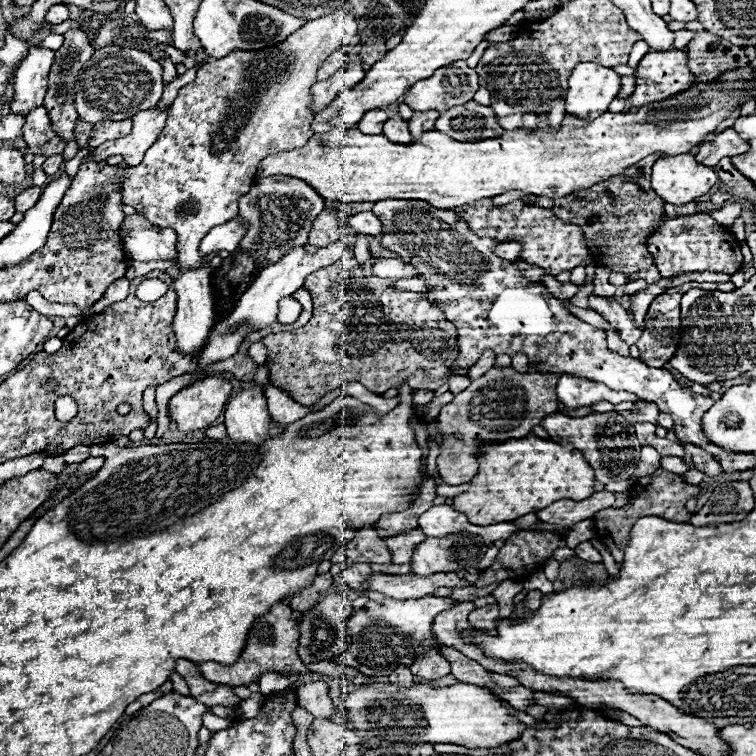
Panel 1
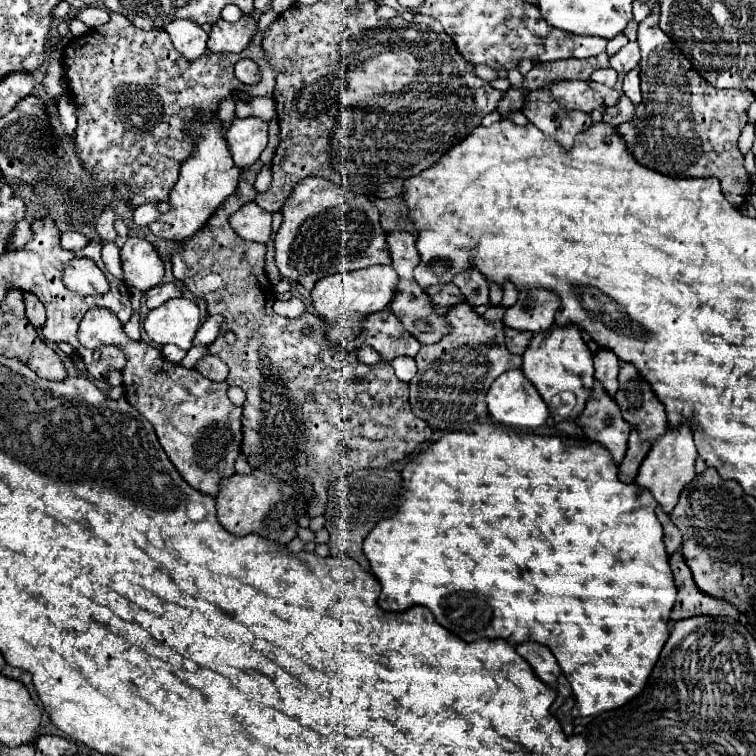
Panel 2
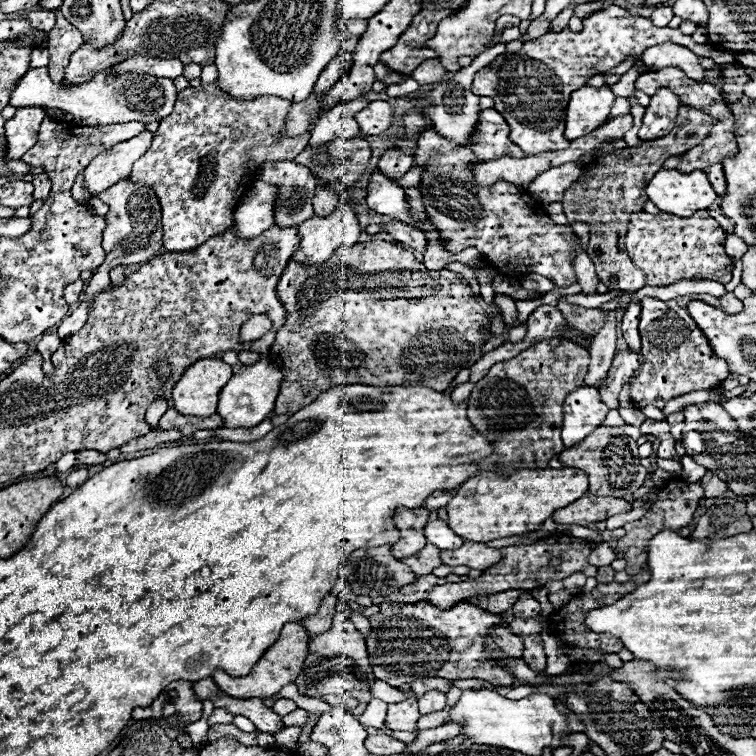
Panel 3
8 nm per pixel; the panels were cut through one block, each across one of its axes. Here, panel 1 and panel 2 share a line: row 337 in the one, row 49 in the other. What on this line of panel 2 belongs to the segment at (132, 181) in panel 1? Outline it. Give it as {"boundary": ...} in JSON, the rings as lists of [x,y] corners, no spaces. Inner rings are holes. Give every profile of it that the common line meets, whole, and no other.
{"boundary":[[[174,20],[164,28],[170,34],[174,48],[188,60],[196,60],[206,52],[208,34],[192,20]]]}

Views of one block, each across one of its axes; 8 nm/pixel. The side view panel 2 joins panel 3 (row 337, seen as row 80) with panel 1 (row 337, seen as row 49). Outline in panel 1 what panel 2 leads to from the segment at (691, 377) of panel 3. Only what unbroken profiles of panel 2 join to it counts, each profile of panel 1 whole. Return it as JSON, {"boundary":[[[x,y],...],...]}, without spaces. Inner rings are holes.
{"boundary":[[[688,282],[682,286],[676,286],[676,288],[668,288],[664,294],[656,296],[656,300],[648,308],[648,314],[644,320],[644,330],[642,330],[642,336],[636,342],[636,346],[640,350],[640,360],[652,368],[662,368],[674,356],[674,352],[678,348],[680,334],[676,330],[680,328],[680,298],[688,288],[690,288]]]}

